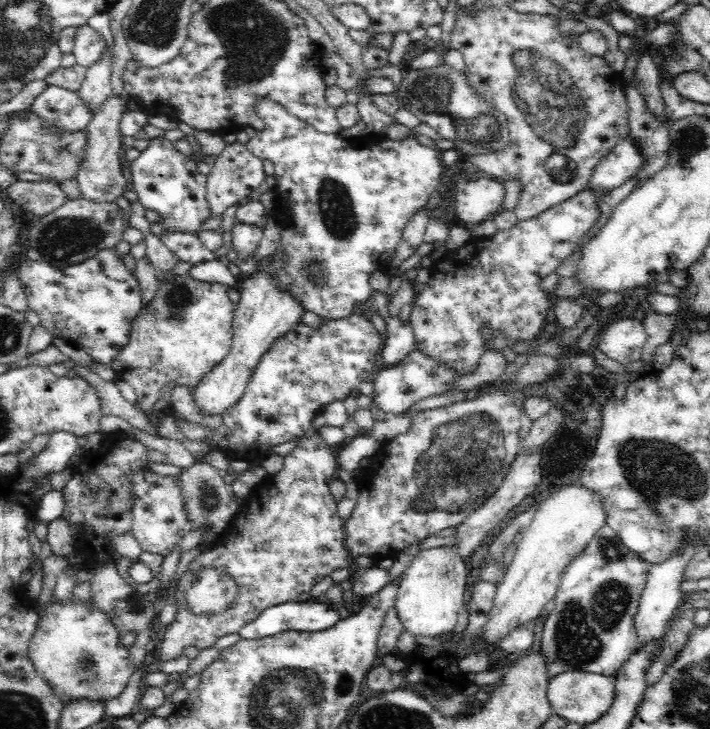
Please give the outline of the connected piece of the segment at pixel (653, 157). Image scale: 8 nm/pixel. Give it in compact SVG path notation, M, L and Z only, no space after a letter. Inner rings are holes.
M626 90L625 97L628 105L628 136L640 148L642 159L641 170L633 175L639 181L639 186L646 183L656 172L666 165L668 124L660 123L646 109L643 94L638 90Z

